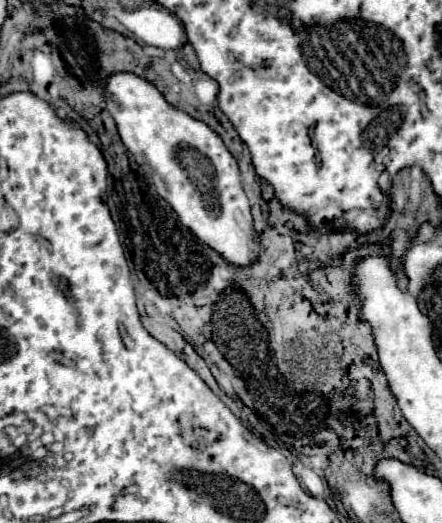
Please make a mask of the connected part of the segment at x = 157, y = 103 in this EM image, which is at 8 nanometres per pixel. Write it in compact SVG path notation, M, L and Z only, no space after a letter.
M114 73L104 87L106 107L116 121L124 147L152 177L160 197L178 213L180 221L228 263L246 267L258 259L260 239L252 225L248 197L242 189L238 161L218 133L204 121L166 103L154 83L134 73Z

